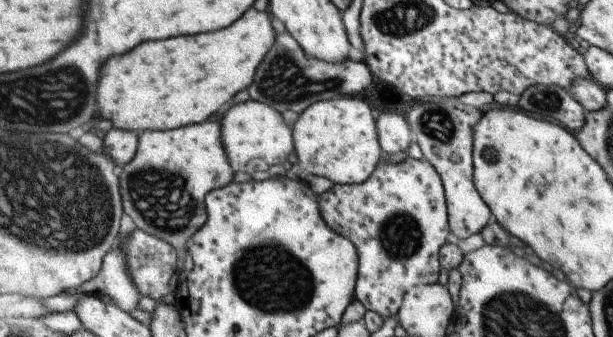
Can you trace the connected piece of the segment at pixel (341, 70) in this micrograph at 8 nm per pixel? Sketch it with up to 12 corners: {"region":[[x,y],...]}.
{"region":[[287,31],[246,90],[277,112],[367,90],[363,60],[305,55]]}

